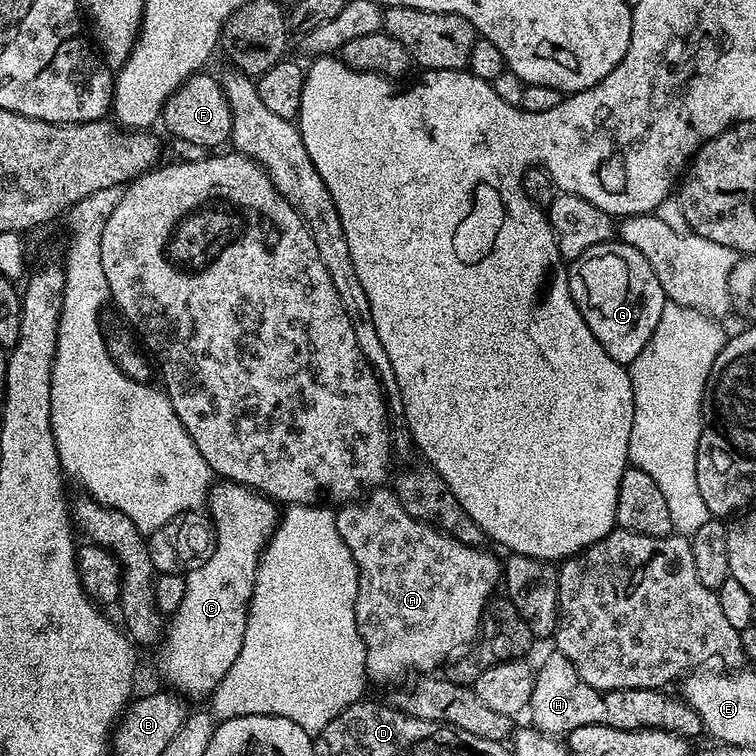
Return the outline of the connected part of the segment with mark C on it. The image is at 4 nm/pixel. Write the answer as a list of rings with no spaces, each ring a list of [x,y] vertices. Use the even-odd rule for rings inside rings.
[[[220,482],[209,491],[207,511],[212,511],[211,523],[216,529],[216,549],[210,558],[195,565],[184,576],[186,595],[182,598],[182,606],[171,613],[166,624],[166,635],[159,645],[160,660],[164,663],[164,672],[175,691],[185,697],[204,696],[216,691],[216,688],[226,678],[226,670],[234,666],[234,658],[238,658],[238,650],[242,650],[242,638],[246,638],[246,618],[248,604],[254,594],[256,575],[260,565],[260,556],[264,552],[272,533],[278,523],[278,508],[269,497],[255,492],[241,484]]]

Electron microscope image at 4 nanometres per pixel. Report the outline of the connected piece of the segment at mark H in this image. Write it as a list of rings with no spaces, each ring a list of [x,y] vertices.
[[[553,651],[551,655],[541,662],[540,668],[535,669],[530,703],[531,723],[548,736],[564,738],[578,730],[578,726],[614,726],[614,730],[657,728],[685,738],[693,738],[705,731],[702,718],[683,698],[675,700],[667,696],[667,691],[655,688],[623,688],[603,692],[594,686],[586,686],[578,670],[574,670],[572,663],[561,652]]]

